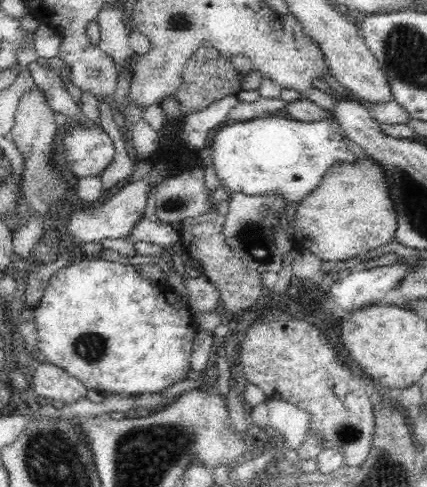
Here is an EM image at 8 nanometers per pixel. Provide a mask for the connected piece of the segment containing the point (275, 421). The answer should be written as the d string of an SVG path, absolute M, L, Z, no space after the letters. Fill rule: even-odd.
M269 398L264 404L268 412L269 426L286 436L288 448L299 448L305 442L310 422L308 413L276 398Z

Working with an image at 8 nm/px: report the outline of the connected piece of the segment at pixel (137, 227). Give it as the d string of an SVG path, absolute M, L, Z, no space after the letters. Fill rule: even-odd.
M145 214L142 215L123 238L132 244L136 242L150 242L159 244L163 249L168 249L179 238L179 231L172 225L152 221Z

